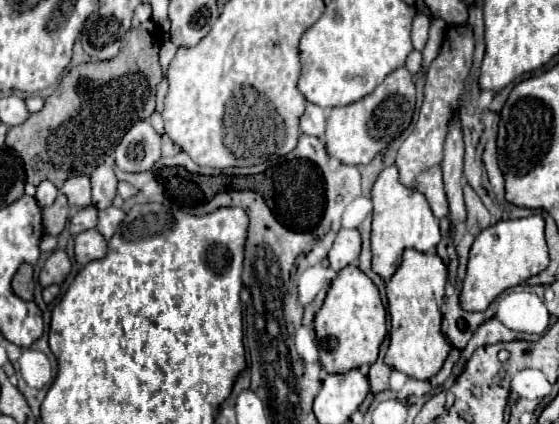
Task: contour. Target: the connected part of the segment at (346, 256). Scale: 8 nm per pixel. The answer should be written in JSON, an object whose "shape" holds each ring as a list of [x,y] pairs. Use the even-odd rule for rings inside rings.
{"shape":[[[341,229],[329,251],[329,265],[341,271],[345,265],[353,263],[361,253],[361,235],[357,229]]]}

